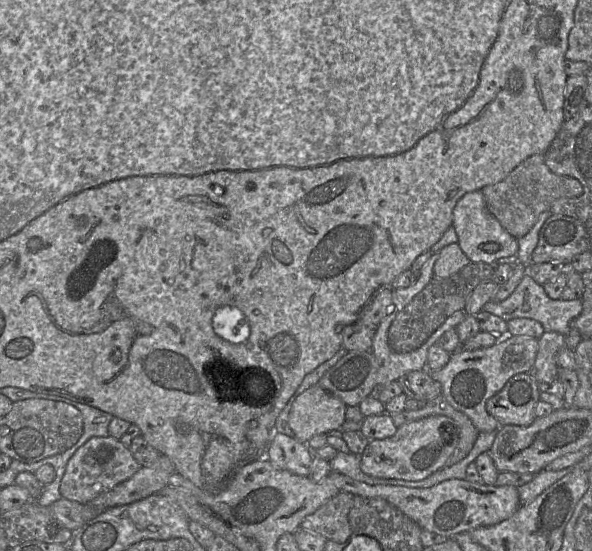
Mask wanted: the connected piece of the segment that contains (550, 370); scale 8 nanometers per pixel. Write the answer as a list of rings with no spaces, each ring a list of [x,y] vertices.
[[[545,331],[539,338],[538,352],[530,372],[538,383],[550,383],[557,379],[557,356],[566,347],[564,336],[557,332]]]

